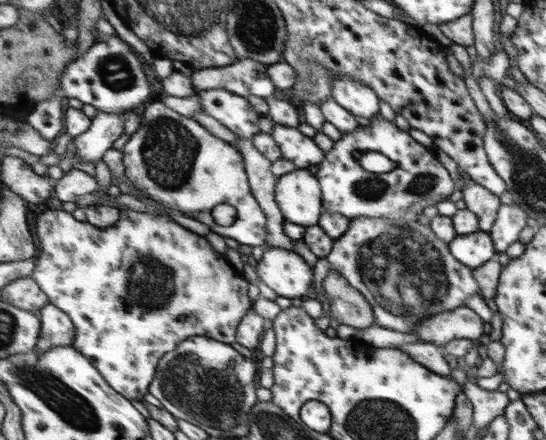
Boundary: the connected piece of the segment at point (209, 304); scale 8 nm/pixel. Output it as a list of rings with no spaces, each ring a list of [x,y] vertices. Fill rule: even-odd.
[[[125,207],[120,211],[120,219],[115,226],[98,227],[89,223],[87,220],[80,222],[73,218],[73,214],[62,210],[45,211],[37,218],[36,234],[40,240],[41,252],[38,254],[37,266],[31,275],[36,279],[41,290],[47,294],[50,303],[58,306],[63,313],[70,316],[76,326],[76,339],[74,347],[82,351],[87,358],[94,362],[99,372],[107,379],[116,391],[119,391],[125,398],[142,400],[143,396],[150,393],[151,383],[158,373],[158,366],[162,358],[171,351],[178,348],[179,344],[191,337],[207,336],[215,340],[226,342],[228,345],[237,342],[238,326],[242,323],[243,318],[253,308],[253,302],[250,297],[250,284],[245,277],[241,278],[237,270],[229,264],[223,253],[217,252],[207,238],[183,228],[181,224],[165,218],[165,216],[147,214],[145,212],[136,212]],[[137,302],[147,302],[147,308],[143,308]]]

